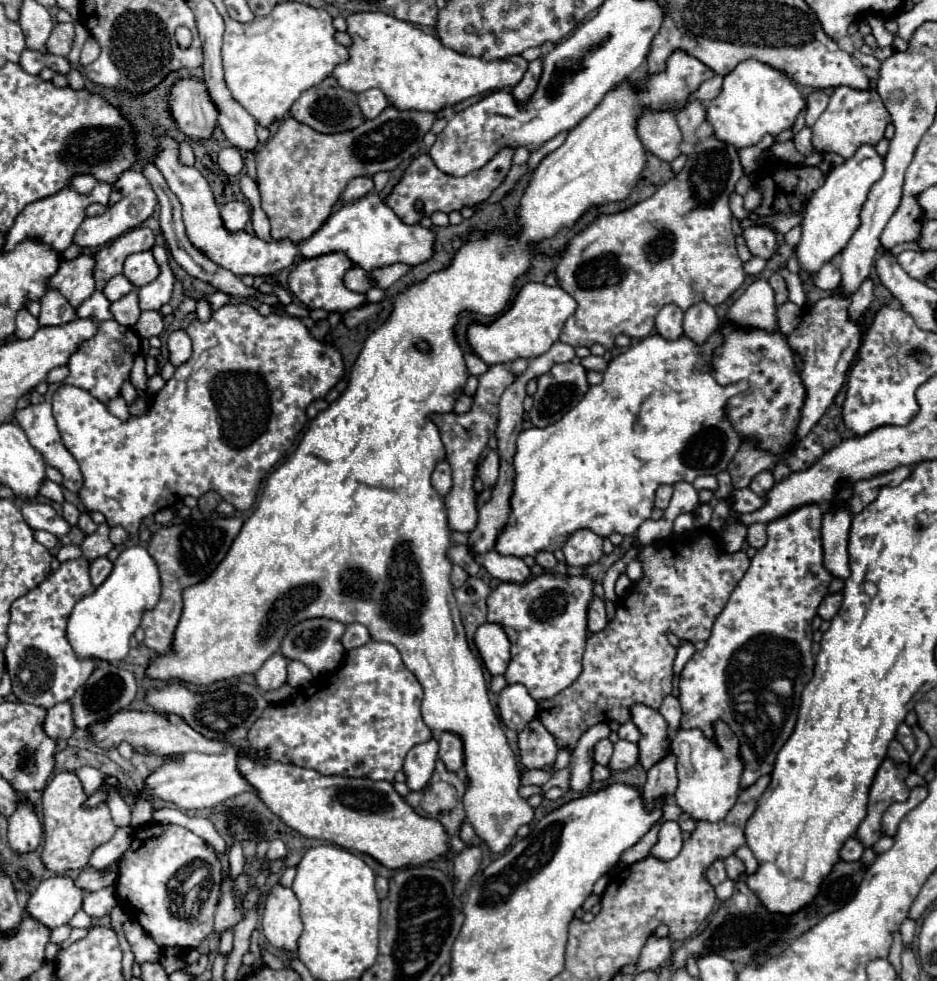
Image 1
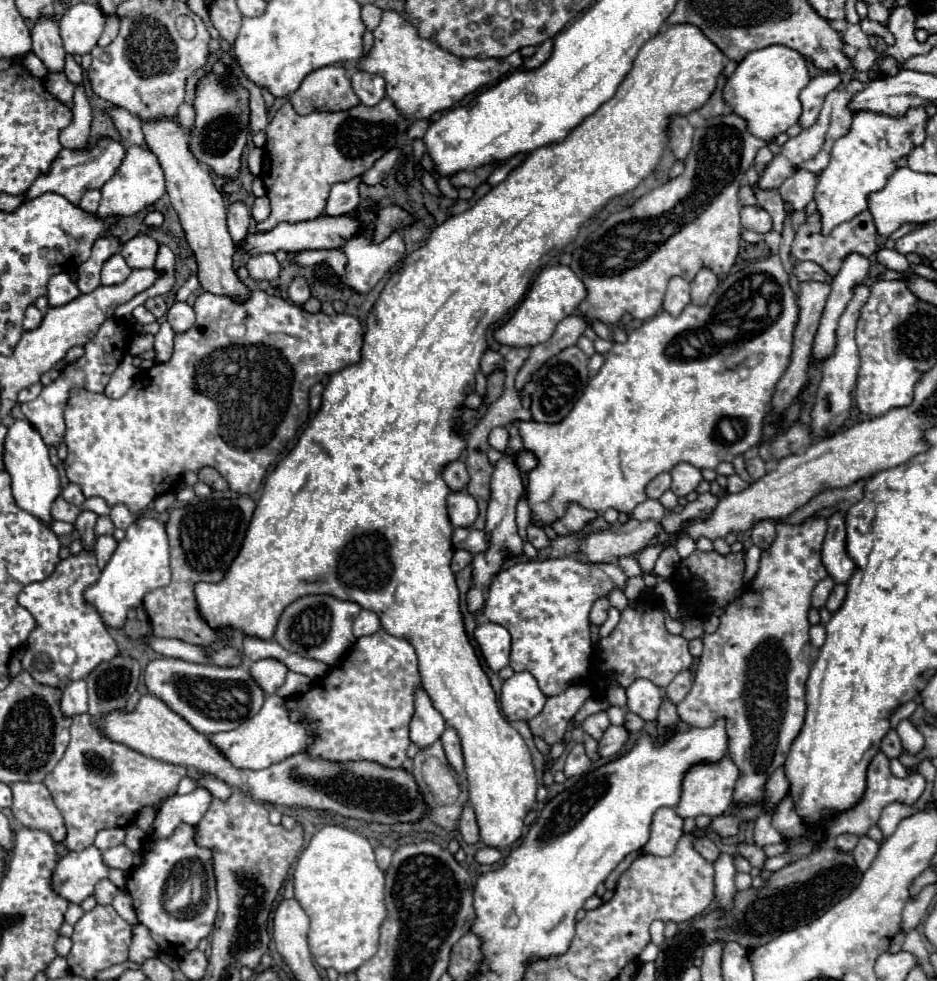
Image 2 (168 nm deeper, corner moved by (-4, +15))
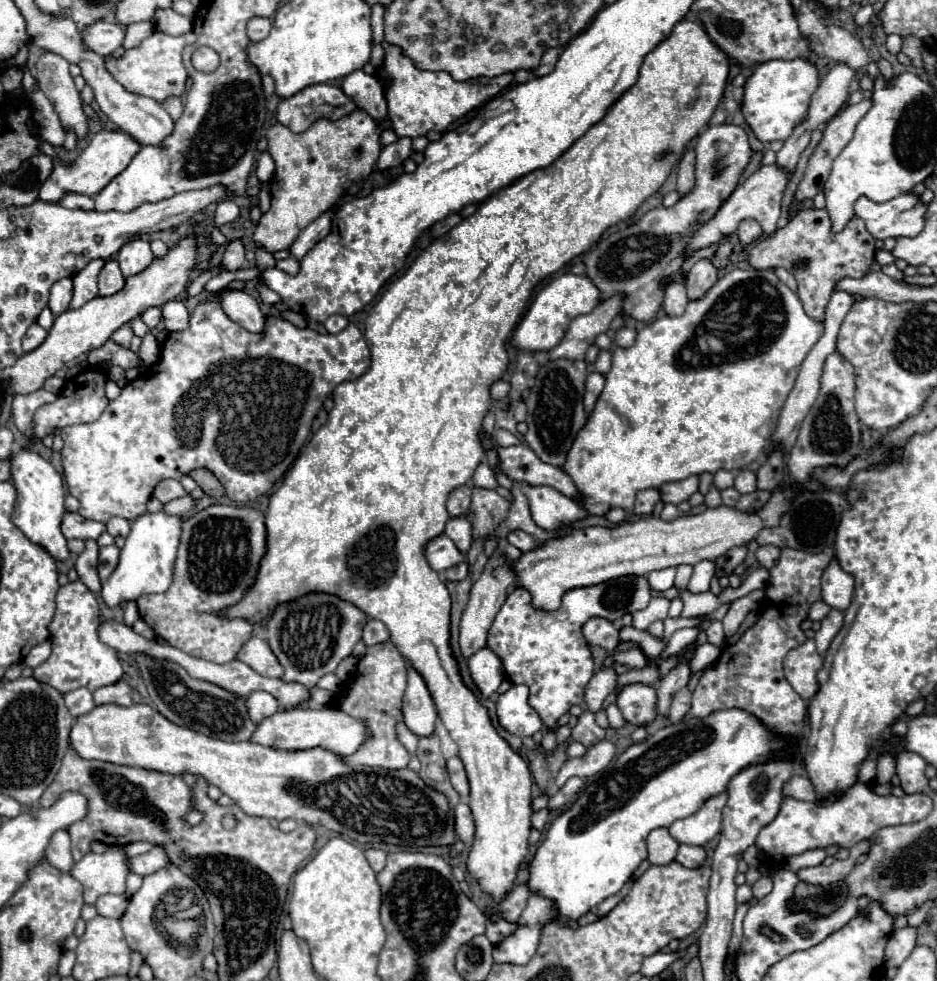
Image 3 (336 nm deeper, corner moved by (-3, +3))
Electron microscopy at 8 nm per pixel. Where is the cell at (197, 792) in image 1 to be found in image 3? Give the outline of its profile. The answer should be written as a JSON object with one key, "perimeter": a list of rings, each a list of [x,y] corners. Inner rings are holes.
{"perimeter":[[[295,708],[295,710],[279,710],[277,714],[265,718],[251,736],[253,742],[279,748],[279,750],[309,750],[309,748],[329,748],[335,754],[351,756],[369,740],[369,732],[363,720],[341,712],[339,708],[325,708],[325,710],[311,710],[311,708]]]}

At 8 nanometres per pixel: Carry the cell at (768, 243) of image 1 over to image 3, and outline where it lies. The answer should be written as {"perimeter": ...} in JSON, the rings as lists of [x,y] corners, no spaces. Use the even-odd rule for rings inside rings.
{"perimeter":[[[743,220],[741,224],[739,224],[739,228],[737,228],[737,236],[739,236],[739,242],[741,244],[751,244],[751,242],[755,242],[759,236],[763,234],[763,230],[761,230],[761,226],[757,224],[757,220]]]}

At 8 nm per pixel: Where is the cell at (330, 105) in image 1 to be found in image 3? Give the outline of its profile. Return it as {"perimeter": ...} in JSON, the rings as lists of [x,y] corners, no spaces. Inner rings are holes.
{"perimeter":[[[315,84],[283,98],[277,106],[277,122],[291,132],[305,132],[317,118],[337,120],[351,114],[355,108],[353,100],[349,100],[341,88],[333,84]]]}

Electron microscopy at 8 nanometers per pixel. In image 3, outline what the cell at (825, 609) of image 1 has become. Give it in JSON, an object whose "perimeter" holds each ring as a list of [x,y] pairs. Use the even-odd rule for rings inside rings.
{"perimeter":[[[831,610],[827,614],[827,618],[821,622],[821,630],[815,634],[815,642],[817,642],[817,652],[821,652],[821,656],[825,656],[825,652],[831,646],[831,640],[837,636],[837,632],[841,630],[843,624],[843,612],[839,610]]]}

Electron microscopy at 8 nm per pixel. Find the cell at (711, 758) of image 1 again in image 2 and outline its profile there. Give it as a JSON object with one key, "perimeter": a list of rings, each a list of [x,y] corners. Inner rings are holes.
{"perimeter":[[[726,756],[726,760],[718,760],[718,764],[698,764],[698,768],[690,768],[686,772],[686,780],[682,782],[682,800],[676,806],[676,812],[682,818],[696,818],[698,814],[720,816],[732,804],[734,784],[738,780],[736,764]]]}

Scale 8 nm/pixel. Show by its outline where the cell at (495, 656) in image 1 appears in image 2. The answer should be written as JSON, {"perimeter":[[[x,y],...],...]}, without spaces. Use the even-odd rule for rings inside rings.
{"perimeter":[[[482,622],[476,628],[474,638],[482,650],[482,656],[486,658],[488,666],[494,672],[508,666],[512,638],[510,638],[510,632],[506,628],[502,628],[500,624],[494,624],[494,622]]]}

